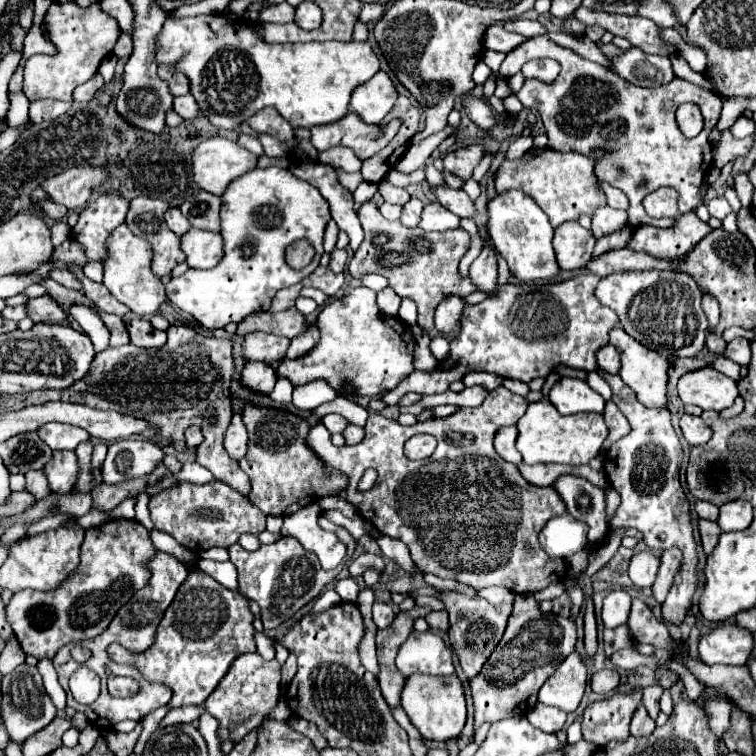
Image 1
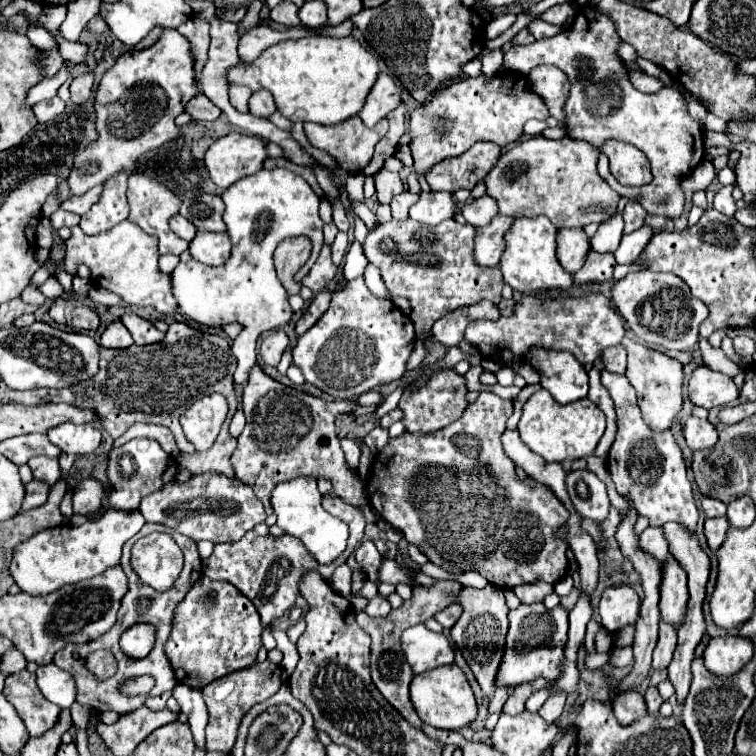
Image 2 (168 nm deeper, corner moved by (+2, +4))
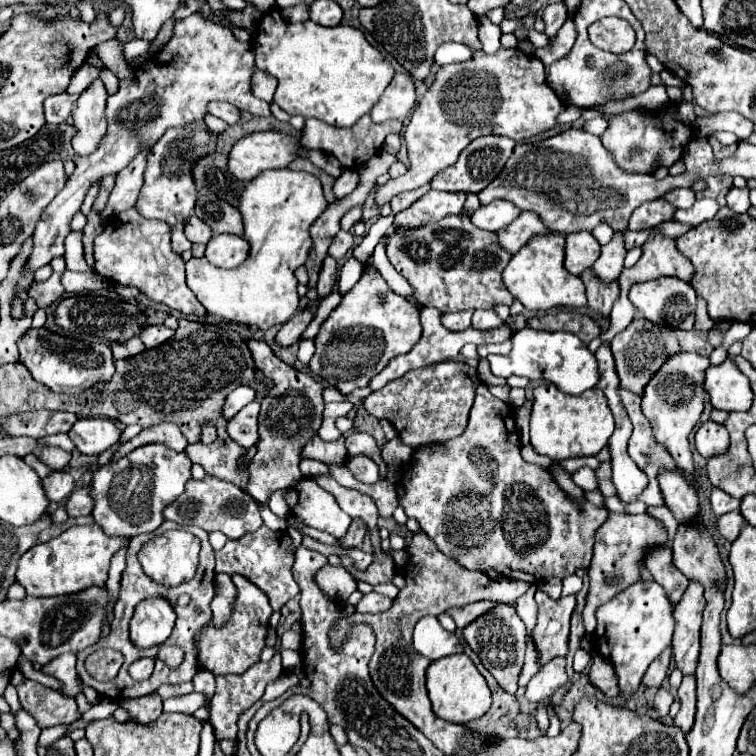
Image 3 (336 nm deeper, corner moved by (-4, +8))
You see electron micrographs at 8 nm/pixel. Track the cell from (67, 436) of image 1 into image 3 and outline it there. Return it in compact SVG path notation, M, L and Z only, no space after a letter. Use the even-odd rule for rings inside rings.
M104 417L78 419L68 435L74 439L76 449L84 455L100 455L122 443L122 429L112 419Z

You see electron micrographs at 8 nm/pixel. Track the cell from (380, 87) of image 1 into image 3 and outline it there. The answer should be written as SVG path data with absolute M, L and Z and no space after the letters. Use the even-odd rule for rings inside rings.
M396 73L392 83L386 87L378 105L370 111L374 123L388 119L404 119L416 103L416 87L410 73Z

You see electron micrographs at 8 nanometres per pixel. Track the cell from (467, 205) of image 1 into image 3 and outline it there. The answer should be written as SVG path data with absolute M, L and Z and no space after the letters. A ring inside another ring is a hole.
M494 201L490 205L482 205L472 213L472 223L478 229L484 231L500 231L502 227L508 227L516 217L520 215L520 209L510 201Z

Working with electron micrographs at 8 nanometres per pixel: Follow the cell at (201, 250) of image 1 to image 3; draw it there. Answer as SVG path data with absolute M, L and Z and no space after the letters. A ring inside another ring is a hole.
M214 235L206 247L206 259L224 269L236 269L250 255L250 245L238 235Z

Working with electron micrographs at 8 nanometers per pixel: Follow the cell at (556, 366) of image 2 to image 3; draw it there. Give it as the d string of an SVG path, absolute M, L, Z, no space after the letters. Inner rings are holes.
M524 327L512 335L510 355L488 355L488 361L490 371L498 377L520 375L528 377L530 381L548 381L568 395L580 395L598 383L598 363L594 353L590 353L586 343L582 343L576 335L566 331L550 333Z

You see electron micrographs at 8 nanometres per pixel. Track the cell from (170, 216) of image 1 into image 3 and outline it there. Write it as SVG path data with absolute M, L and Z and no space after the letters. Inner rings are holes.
M192 215L188 221L186 221L186 237L192 241L192 243L208 243L210 237L212 237L212 231L210 227L206 227L206 223L202 223L196 215Z

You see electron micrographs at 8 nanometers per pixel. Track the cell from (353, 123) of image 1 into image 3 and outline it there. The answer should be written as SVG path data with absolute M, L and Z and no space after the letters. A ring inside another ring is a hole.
M364 115L364 117L362 117L354 127L350 127L350 129L336 129L336 127L332 127L332 125L326 125L326 123L318 121L318 119L306 119L306 125L304 125L304 129L302 129L300 143L302 143L304 147L318 149L318 151L324 151L324 153L336 157L346 169L356 169L356 167L360 167L362 163L366 163L368 159L372 159L372 157L380 151L380 147L382 147L382 143L384 143L386 135L390 135L390 133L400 133L400 129L402 129L402 121L374 123L374 121L370 119L370 115Z

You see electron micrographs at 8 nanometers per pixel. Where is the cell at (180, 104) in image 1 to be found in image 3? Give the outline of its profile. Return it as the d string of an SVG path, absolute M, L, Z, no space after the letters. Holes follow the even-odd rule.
M210 103L210 115L216 115L220 119L224 119L228 125L234 125L240 121L240 109L230 105L230 103Z

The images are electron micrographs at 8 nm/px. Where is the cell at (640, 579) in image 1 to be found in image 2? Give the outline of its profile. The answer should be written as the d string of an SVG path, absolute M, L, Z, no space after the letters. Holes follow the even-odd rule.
M648 527L642 535L640 535L640 541L638 541L638 547L640 551L648 553L652 559L656 559L658 563L662 563L664 559L668 559L668 543L662 535L660 529L656 527Z

